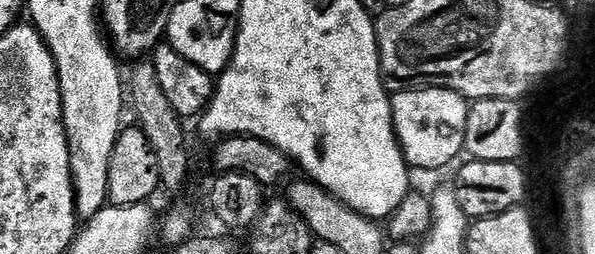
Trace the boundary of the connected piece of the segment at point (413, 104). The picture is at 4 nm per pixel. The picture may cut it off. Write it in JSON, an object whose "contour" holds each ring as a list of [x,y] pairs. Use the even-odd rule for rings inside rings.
{"contour":[[[427,86],[424,88],[405,88],[394,93],[391,101],[393,103],[393,131],[397,133],[397,141],[400,143],[401,151],[405,154],[405,161],[414,171],[417,170],[441,170],[448,162],[458,161],[457,153],[460,155],[465,149],[465,124],[469,115],[470,103],[453,90],[444,90],[438,86]]]}

